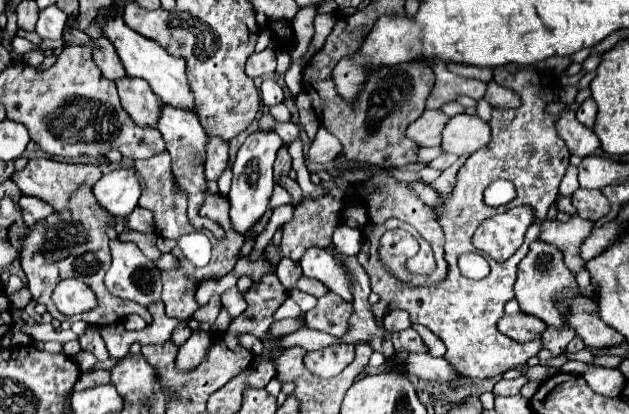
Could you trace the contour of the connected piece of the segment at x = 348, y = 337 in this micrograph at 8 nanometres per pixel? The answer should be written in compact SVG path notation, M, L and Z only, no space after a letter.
M337 252L337 258L345 258L345 262L353 262L357 266L357 282L353 284L353 312L349 318L349 328L341 336L341 342L345 344L367 344L375 352L385 354L387 358L395 354L391 334L379 326L375 314L371 312L371 304L367 302L371 290L369 290L369 276L365 274L363 266L357 262L357 258L343 256Z

